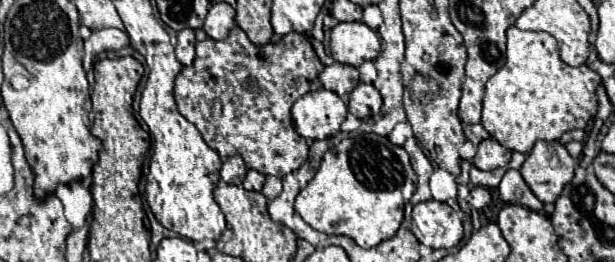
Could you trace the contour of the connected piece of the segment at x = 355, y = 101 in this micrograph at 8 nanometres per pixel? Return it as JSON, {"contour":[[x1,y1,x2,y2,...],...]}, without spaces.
{"contour":[[359,83,351,93,349,93,349,113,355,115,357,119,365,119,371,115,377,115,383,105,383,99,379,91,369,85,369,83]]}

